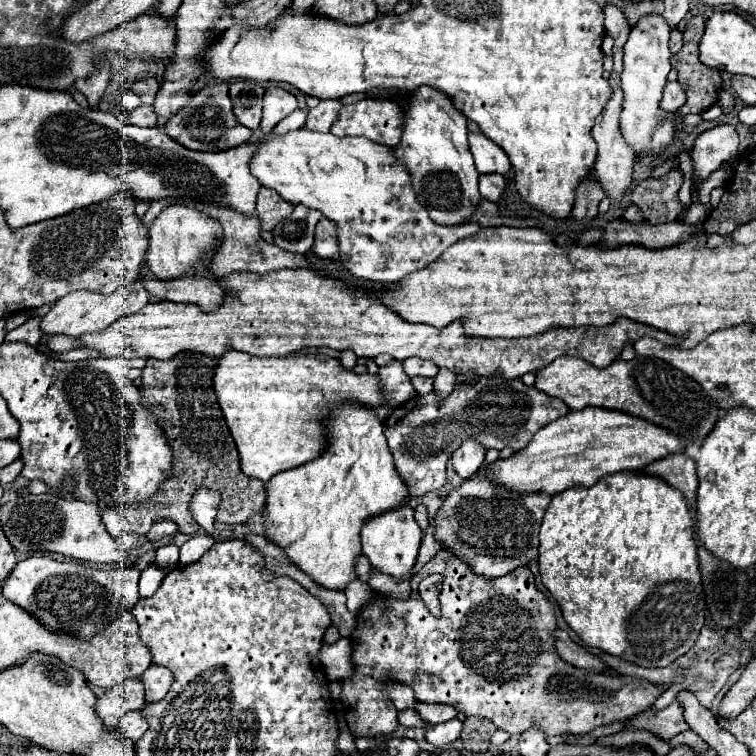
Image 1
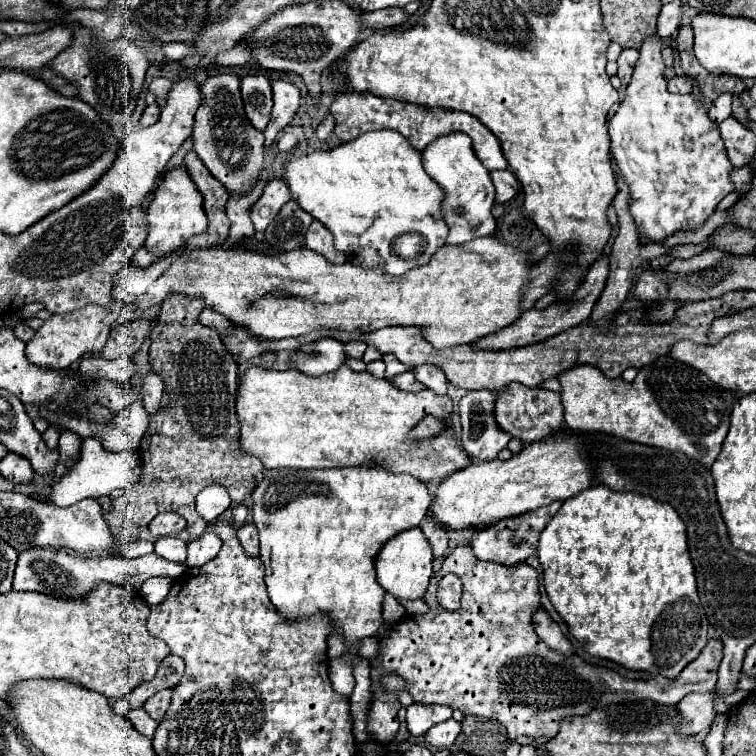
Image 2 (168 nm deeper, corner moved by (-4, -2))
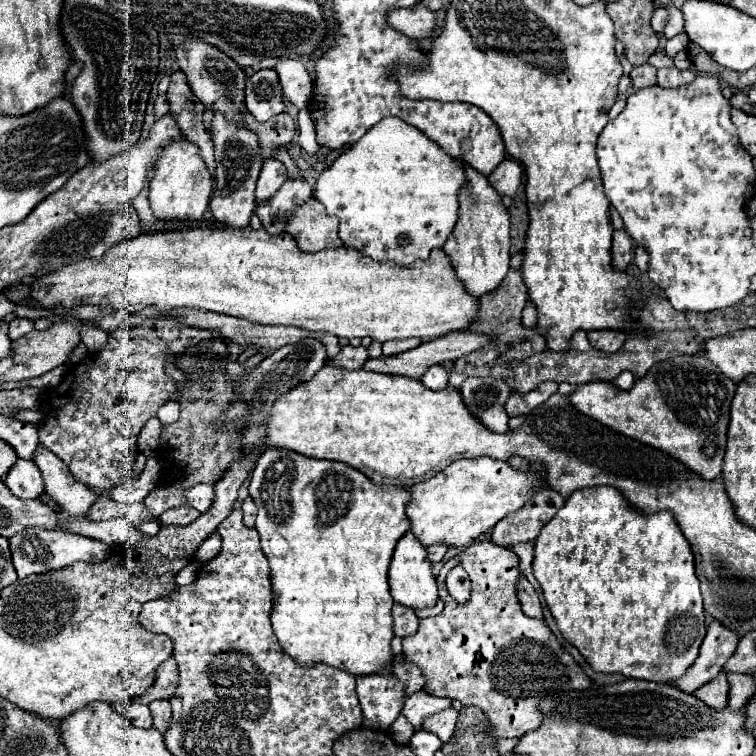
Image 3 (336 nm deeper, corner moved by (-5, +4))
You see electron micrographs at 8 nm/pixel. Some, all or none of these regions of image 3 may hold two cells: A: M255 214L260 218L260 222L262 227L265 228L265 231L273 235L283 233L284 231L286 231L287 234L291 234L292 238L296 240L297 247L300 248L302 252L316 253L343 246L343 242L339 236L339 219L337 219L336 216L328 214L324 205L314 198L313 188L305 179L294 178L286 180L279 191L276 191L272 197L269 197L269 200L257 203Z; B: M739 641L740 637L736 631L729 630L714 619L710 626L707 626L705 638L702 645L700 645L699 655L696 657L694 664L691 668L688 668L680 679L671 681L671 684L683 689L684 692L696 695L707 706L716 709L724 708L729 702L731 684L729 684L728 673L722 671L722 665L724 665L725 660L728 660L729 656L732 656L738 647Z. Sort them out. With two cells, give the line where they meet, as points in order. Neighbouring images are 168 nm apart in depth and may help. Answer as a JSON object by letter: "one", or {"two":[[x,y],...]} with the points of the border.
{"A":{"two":[[312,194],[285,219],[285,230]]},"B":{"two":[[721,671],[707,682],[693,693]]}}

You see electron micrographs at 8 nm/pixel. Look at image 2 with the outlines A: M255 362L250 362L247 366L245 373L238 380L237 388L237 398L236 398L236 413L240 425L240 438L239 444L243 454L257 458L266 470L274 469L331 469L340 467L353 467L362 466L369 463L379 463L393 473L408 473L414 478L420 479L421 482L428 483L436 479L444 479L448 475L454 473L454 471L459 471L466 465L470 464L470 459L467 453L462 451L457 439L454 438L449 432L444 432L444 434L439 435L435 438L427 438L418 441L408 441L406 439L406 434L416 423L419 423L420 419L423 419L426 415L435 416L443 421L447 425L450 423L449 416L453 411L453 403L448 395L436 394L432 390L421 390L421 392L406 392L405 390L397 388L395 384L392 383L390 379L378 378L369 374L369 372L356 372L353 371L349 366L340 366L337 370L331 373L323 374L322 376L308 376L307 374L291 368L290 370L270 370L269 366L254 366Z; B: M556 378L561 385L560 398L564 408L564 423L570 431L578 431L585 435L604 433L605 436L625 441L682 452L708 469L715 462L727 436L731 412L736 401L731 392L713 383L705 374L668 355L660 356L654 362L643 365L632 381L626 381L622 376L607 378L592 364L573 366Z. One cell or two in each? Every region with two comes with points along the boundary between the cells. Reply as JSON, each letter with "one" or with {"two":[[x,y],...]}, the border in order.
{"A":"one","B":"one"}

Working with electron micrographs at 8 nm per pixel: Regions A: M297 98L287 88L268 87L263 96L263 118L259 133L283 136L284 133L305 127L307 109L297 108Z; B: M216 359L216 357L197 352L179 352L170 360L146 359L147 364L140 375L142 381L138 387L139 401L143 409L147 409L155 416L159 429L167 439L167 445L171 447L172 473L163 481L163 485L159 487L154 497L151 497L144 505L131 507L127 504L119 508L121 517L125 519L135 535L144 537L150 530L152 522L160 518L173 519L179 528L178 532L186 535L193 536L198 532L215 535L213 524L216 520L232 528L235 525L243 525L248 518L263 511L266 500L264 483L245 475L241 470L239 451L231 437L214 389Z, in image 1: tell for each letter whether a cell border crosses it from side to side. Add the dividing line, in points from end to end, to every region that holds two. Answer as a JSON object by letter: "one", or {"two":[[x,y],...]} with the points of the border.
{"A":{"two":[[297,109],[291,111],[270,133]]},"B":{"two":[[216,519],[220,495],[215,489],[200,486],[190,498],[189,511],[201,531]]}}

